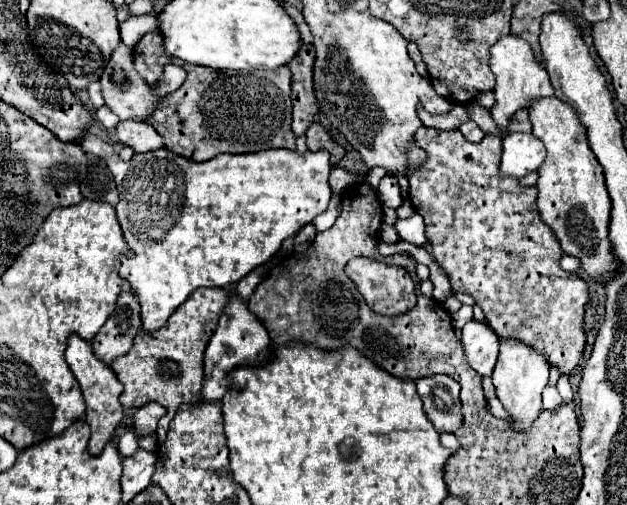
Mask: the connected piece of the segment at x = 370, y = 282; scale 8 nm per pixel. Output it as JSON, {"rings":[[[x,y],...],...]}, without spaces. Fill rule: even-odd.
{"rings":[[[355,258],[355,260],[347,262],[345,272],[357,284],[359,292],[363,294],[363,298],[367,300],[367,306],[373,312],[379,312],[385,316],[399,316],[403,312],[409,312],[417,304],[415,284],[413,284],[409,272],[401,266],[389,266],[389,264],[381,264],[377,260],[369,260],[369,258]]]}

